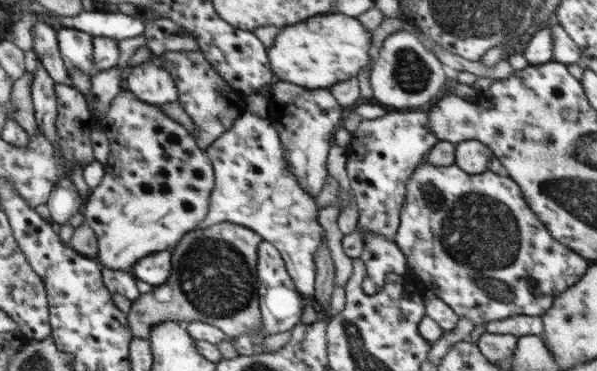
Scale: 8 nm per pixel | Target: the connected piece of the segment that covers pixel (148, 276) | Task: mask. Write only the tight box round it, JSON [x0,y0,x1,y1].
[131,250,171,286]

